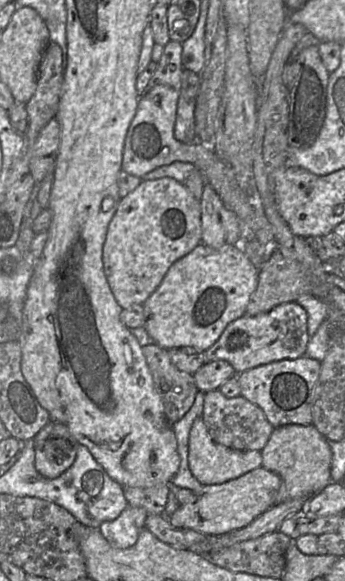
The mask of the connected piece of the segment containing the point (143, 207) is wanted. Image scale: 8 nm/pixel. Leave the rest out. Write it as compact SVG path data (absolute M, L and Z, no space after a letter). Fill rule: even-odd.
M173 178L142 180L132 192L120 199L103 244L104 273L120 307L126 309L133 304L143 304L160 285L169 267L190 253L201 241L200 200L195 199L183 183Z

